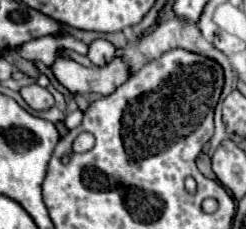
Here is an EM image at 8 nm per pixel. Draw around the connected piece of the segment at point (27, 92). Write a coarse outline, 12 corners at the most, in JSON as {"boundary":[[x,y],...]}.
{"boundary":[[37,83],[21,87],[25,103],[43,111],[53,107],[53,95]]}

